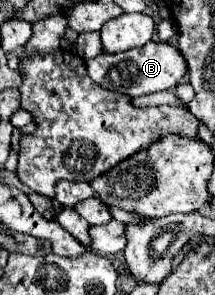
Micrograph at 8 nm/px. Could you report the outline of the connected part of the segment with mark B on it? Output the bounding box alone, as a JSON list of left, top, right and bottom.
[86,41,188,97]

